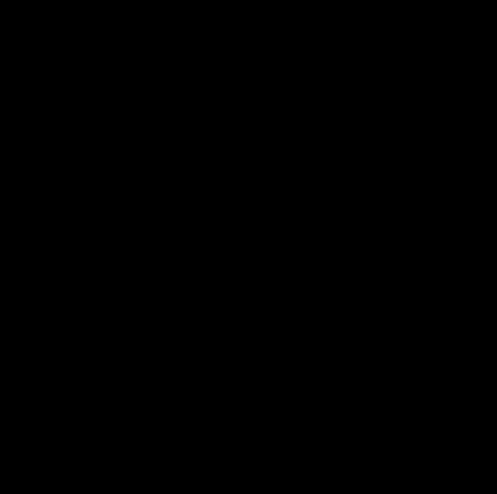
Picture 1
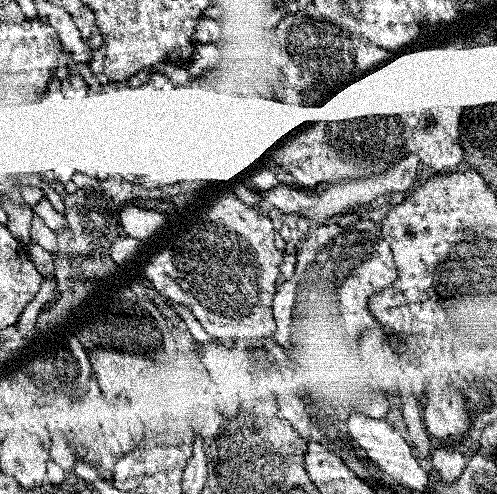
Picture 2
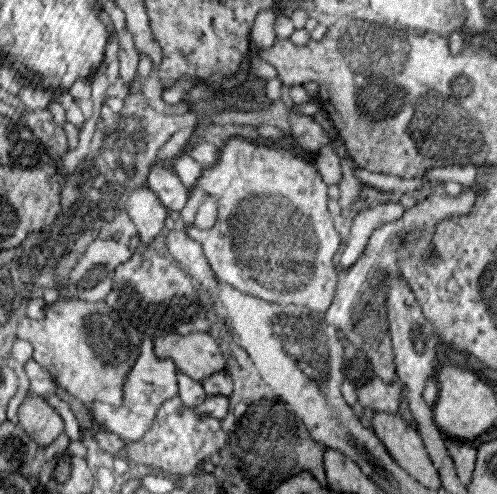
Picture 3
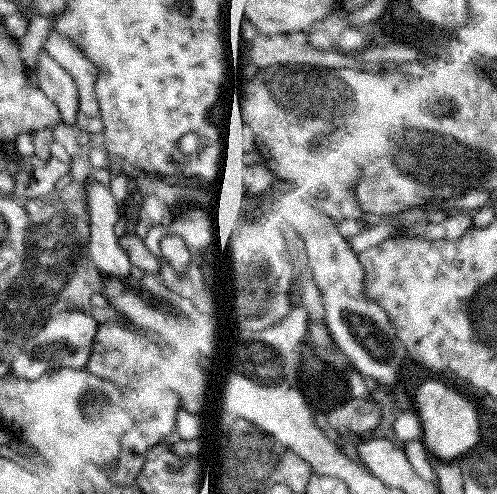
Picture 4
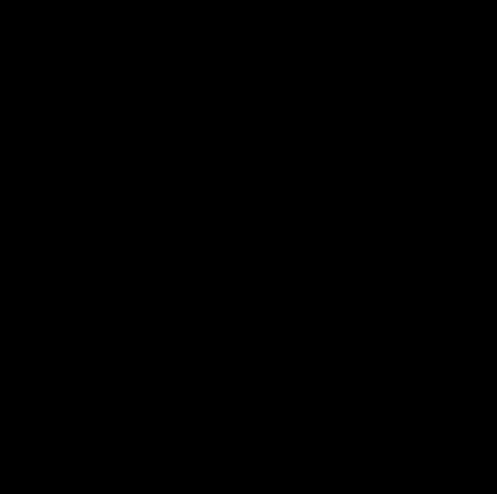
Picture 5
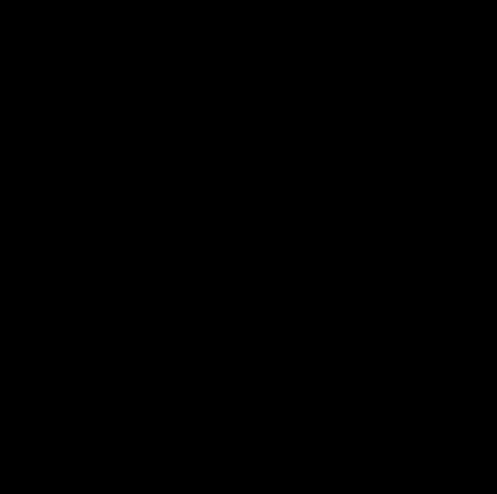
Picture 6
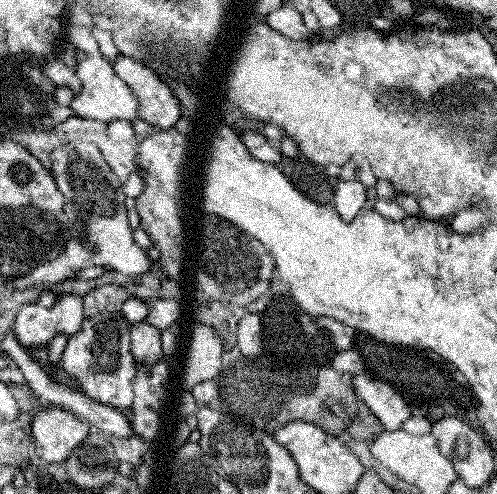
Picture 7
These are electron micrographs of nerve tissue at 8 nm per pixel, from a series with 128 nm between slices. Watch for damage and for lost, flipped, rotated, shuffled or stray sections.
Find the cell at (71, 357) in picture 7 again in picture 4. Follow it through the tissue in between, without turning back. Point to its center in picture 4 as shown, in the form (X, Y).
(66, 343)

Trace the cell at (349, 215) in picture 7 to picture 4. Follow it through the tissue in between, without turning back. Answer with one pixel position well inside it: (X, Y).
(360, 326)

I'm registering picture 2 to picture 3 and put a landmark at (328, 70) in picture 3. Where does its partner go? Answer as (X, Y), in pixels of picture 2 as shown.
(280, 68)

